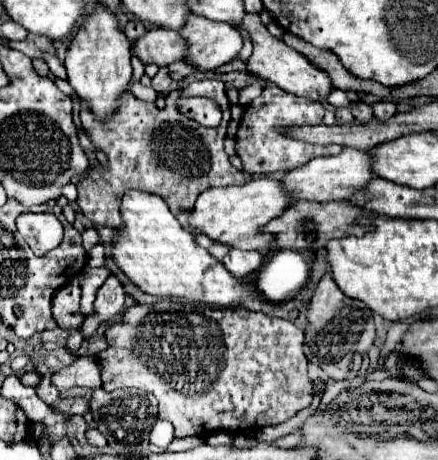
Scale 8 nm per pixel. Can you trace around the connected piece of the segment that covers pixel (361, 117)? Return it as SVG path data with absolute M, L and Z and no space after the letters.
M358 101L354 103L351 110L355 119L358 121L367 122L374 118L372 105L368 105L364 102Z

